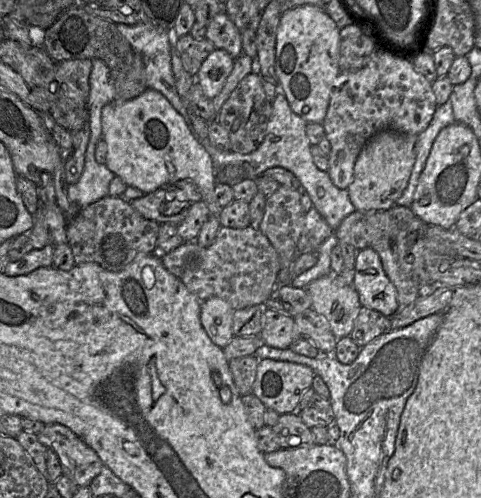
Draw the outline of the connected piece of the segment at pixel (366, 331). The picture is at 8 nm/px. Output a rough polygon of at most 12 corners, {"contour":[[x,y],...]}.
{"contour":[[361,307],[349,337],[362,348],[388,330],[390,318]]}

